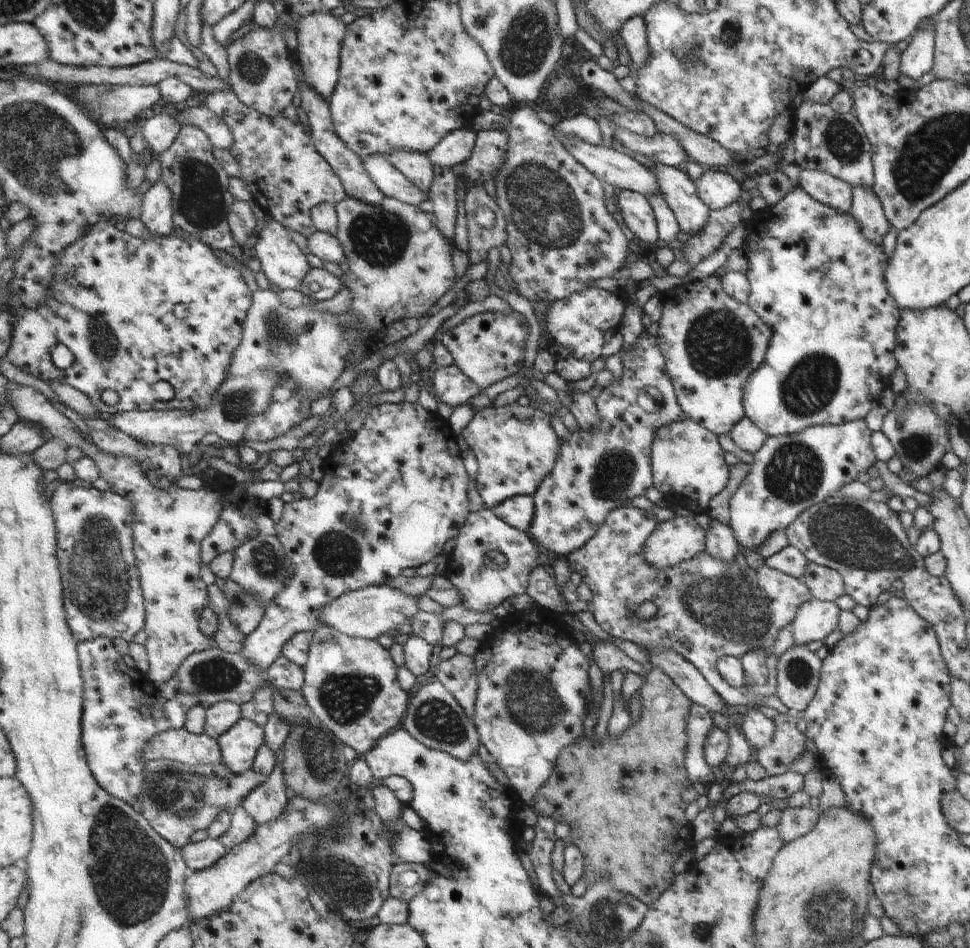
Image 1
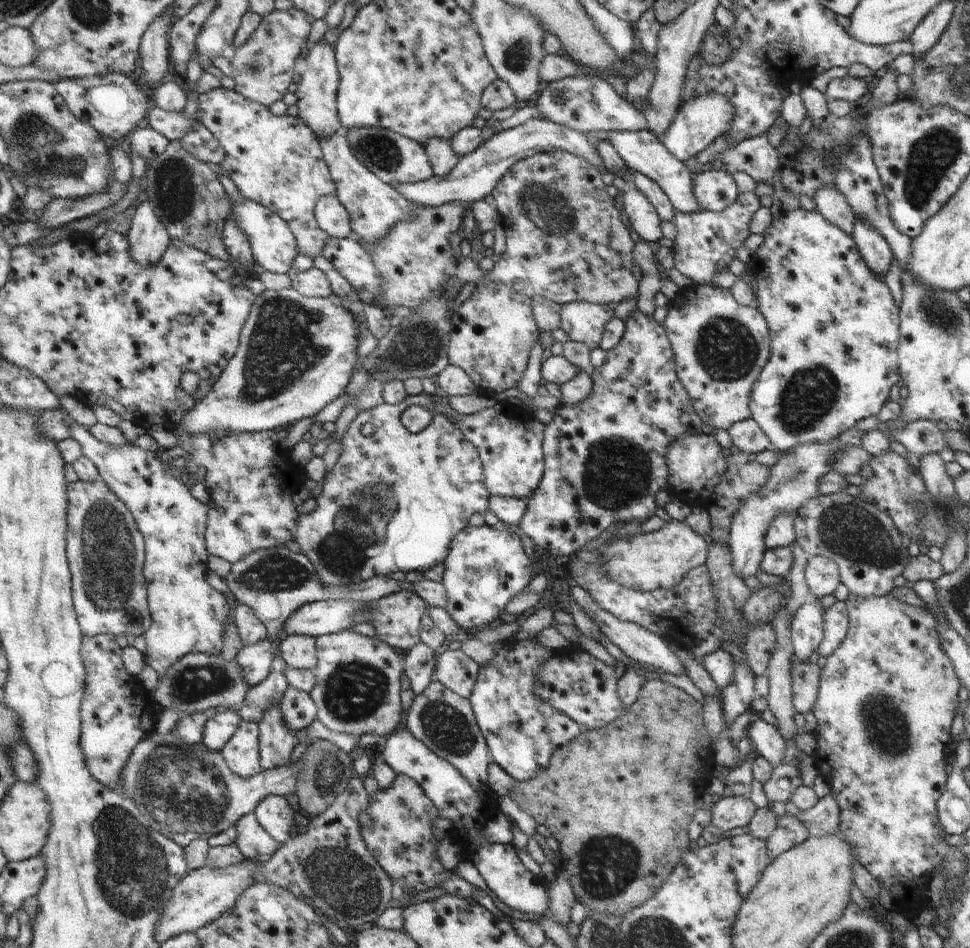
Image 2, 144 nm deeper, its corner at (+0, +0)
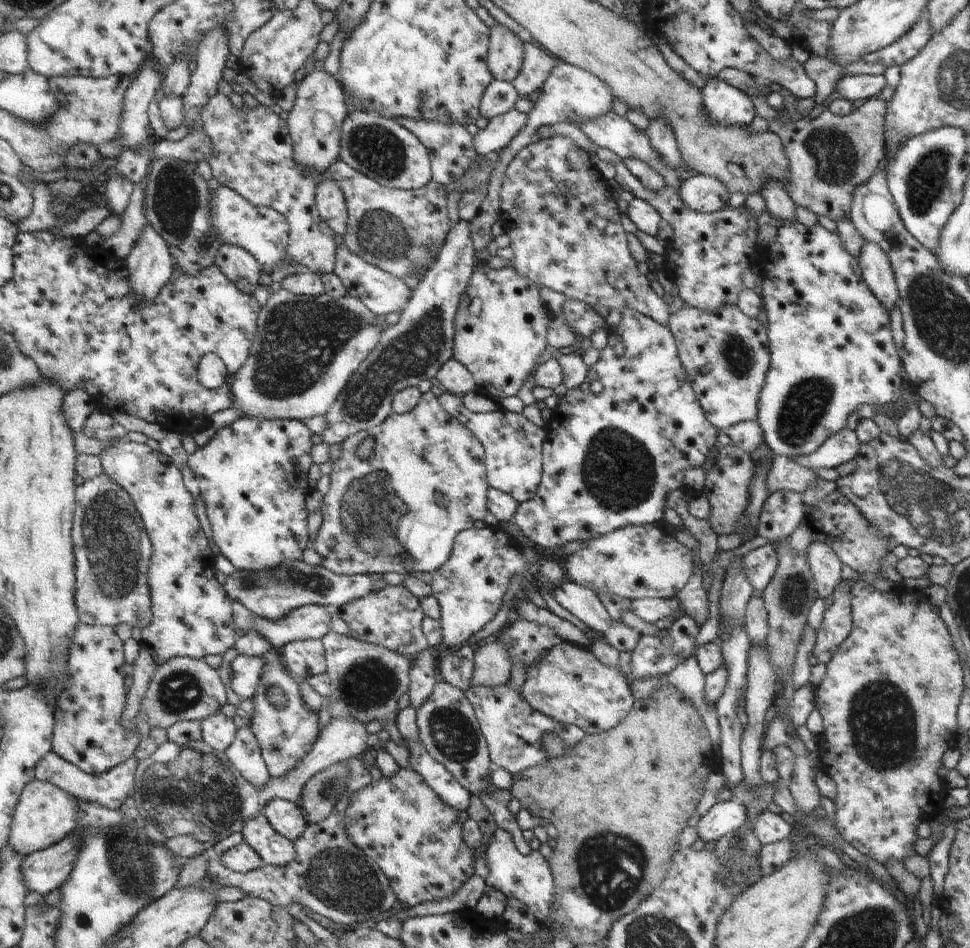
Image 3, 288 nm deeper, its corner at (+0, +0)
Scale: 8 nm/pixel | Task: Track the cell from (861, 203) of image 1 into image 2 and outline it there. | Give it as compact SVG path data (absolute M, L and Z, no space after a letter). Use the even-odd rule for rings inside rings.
M855 220L853 222L851 238L853 238L859 254L869 264L871 272L875 272L877 278L885 280L885 272L889 268L889 262L893 260L893 252L887 246L885 238L873 226L865 224L863 220Z

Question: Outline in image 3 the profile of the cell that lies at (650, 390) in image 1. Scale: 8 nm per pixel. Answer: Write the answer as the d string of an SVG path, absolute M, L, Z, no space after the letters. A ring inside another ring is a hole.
M635 310L621 312L619 328L607 338L585 382L575 390L567 390L559 406L549 414L545 430L549 434L543 446L543 482L537 496L521 504L515 524L533 544L549 552L561 550L569 542L595 540L621 528L657 524L667 508L663 502L667 492L681 488L685 470L703 466L717 438L717 428L705 420L681 366L675 336L667 326Z

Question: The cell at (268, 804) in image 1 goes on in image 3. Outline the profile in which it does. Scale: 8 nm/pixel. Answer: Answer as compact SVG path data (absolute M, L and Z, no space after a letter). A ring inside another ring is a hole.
M289 800L269 802L265 808L265 816L277 832L281 832L283 836L287 836L293 842L297 842L309 826L301 806L295 802L289 802Z

